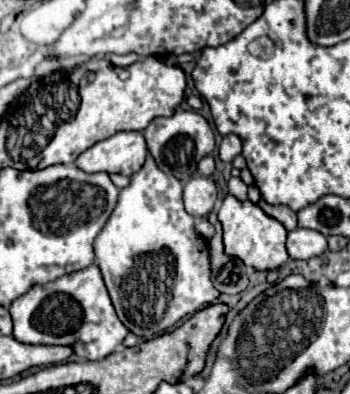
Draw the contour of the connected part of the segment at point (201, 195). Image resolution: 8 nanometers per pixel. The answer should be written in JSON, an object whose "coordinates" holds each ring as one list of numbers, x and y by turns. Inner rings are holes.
{"coordinates":[[195,175,183,183,185,209,193,217,203,217,209,211,213,211,215,199,217,199,217,185,213,179]]}

